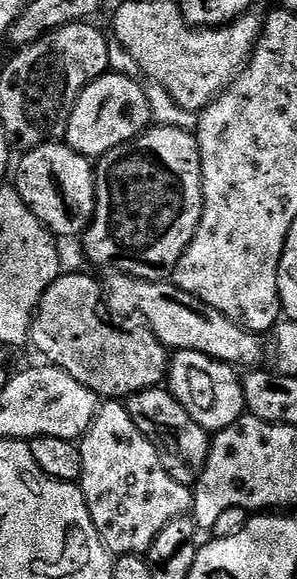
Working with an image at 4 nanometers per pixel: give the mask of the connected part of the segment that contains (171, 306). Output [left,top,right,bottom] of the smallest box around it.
[103,273,262,367]

